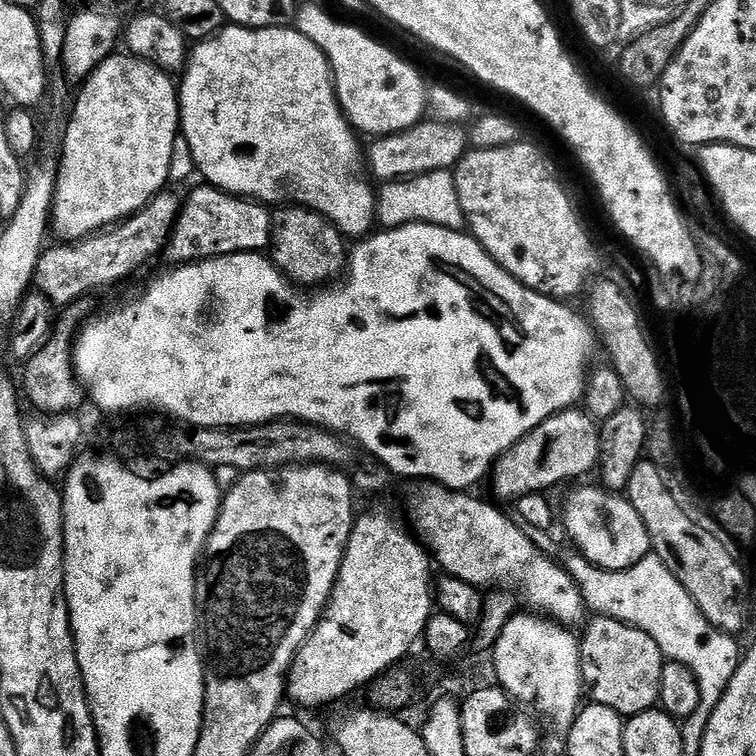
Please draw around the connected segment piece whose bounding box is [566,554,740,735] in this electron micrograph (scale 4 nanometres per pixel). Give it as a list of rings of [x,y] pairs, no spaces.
[[[575,555],[567,573],[582,594],[585,609],[606,618],[614,616],[635,628],[641,635],[655,642],[665,659],[687,669],[699,686],[700,706],[691,719],[700,720],[700,733],[705,734],[708,722],[717,704],[729,688],[733,674],[740,665],[738,643],[733,637],[721,633],[702,634],[705,622],[700,608],[687,590],[658,560],[644,561],[624,573],[606,572],[594,567],[581,555]]]

